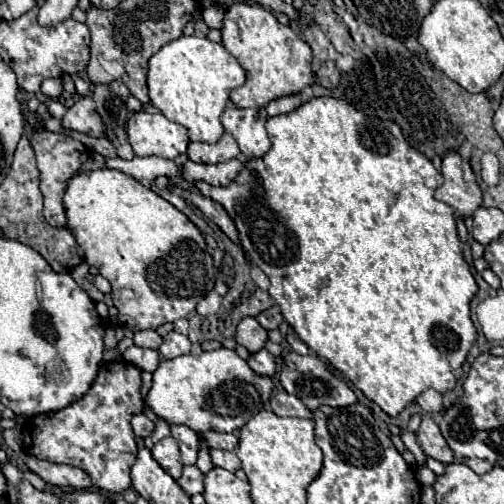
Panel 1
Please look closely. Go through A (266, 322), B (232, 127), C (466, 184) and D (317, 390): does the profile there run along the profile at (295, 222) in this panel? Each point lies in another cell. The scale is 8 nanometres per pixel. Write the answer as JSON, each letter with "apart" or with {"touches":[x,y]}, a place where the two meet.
{"A":{"touches":[280,310]},"B":{"touches":[268,138]},"C":{"touches":[442,200]},"D":{"touches":[320,357]}}

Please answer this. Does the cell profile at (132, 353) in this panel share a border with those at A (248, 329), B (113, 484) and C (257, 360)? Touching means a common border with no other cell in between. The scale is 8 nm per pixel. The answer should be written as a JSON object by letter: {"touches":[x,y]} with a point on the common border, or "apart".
{"A":"apart","B":{"touches":[132,363]},"C":"apart"}

